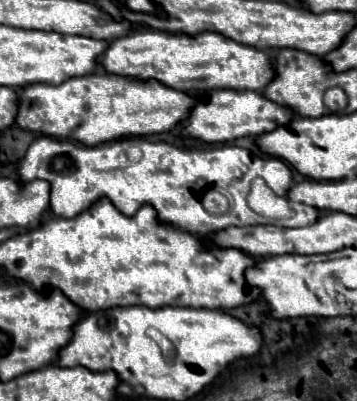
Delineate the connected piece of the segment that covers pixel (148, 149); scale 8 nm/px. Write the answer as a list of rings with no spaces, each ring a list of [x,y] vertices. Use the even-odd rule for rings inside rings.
[[[40,137],[36,139],[26,157],[18,165],[22,183],[34,179],[46,179],[52,185],[50,209],[60,217],[76,217],[90,209],[98,199],[106,197],[124,215],[134,215],[142,205],[152,205],[158,211],[158,219],[172,223],[184,231],[196,235],[210,235],[228,227],[248,225],[280,225],[280,227],[304,227],[312,225],[320,217],[320,209],[296,203],[296,215],[290,221],[270,221],[258,217],[246,205],[246,193],[254,177],[264,177],[272,189],[292,189],[292,171],[278,157],[260,157],[248,149],[236,145],[224,145],[216,149],[178,147],[164,141],[150,143],[146,139],[122,139],[94,147],[80,143]],[[208,189],[224,193],[230,201],[230,209],[224,215],[212,215],[202,207],[202,197]]]

